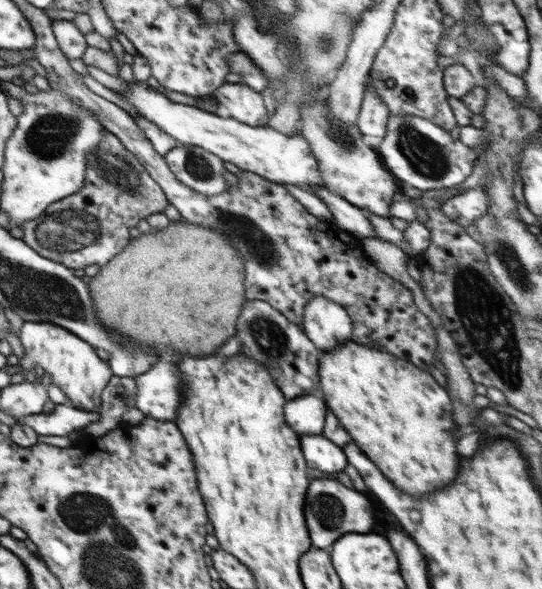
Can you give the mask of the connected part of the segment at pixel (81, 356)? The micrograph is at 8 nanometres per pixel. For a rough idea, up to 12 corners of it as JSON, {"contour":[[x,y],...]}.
{"contour":[[26,321],[19,365],[71,405],[101,407],[108,362],[74,333]]}

